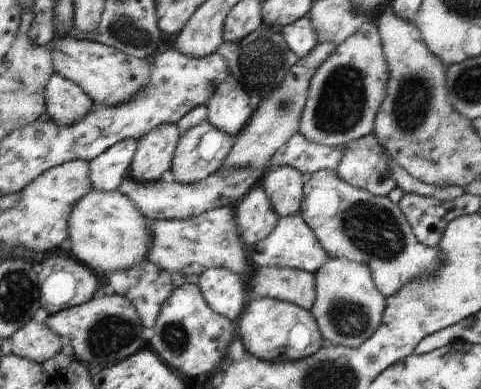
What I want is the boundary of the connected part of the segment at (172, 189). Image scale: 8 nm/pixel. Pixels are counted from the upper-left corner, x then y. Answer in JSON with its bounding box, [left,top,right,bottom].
[117,169,262,220]

